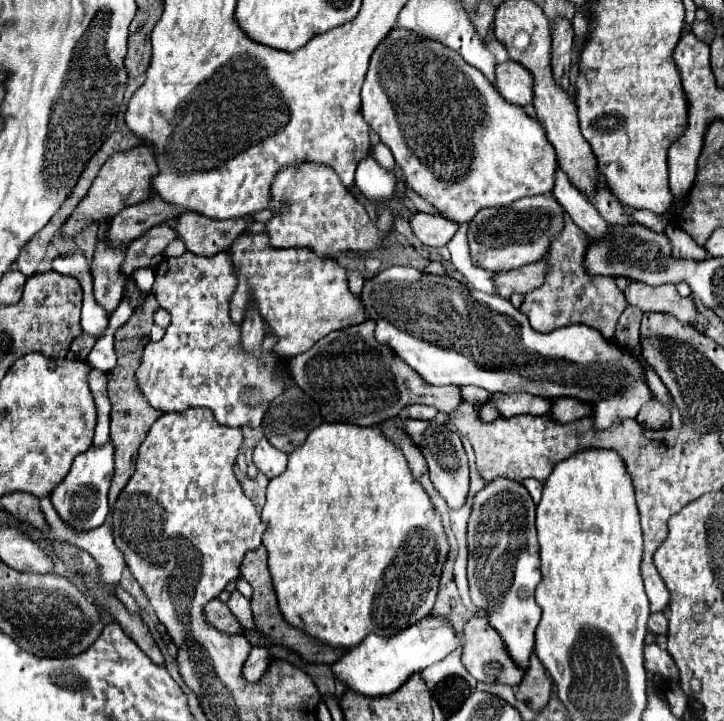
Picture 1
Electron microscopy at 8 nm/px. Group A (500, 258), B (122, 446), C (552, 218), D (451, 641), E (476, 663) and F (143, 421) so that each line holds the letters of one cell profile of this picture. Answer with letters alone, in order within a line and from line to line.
A C
B F
D
E

